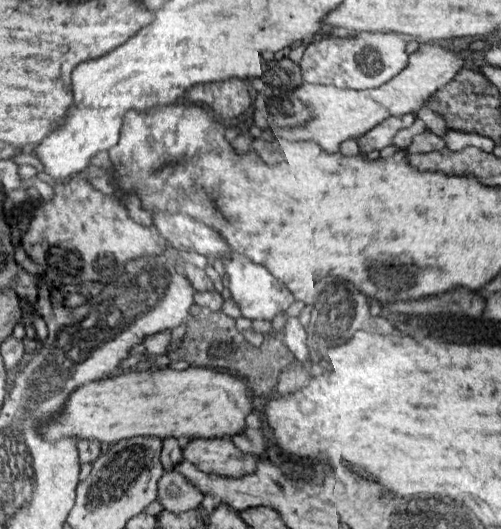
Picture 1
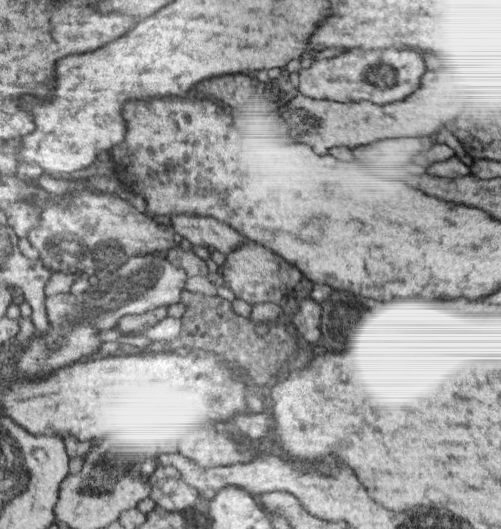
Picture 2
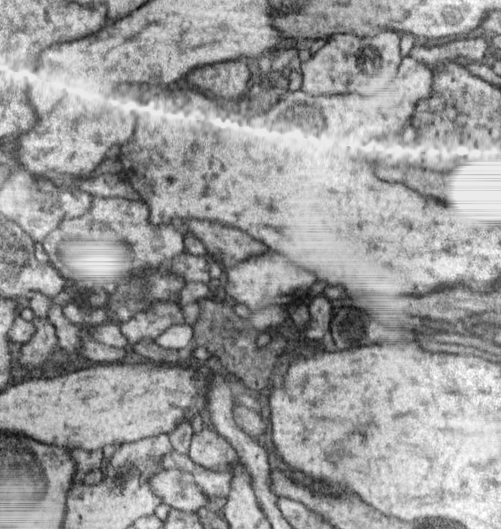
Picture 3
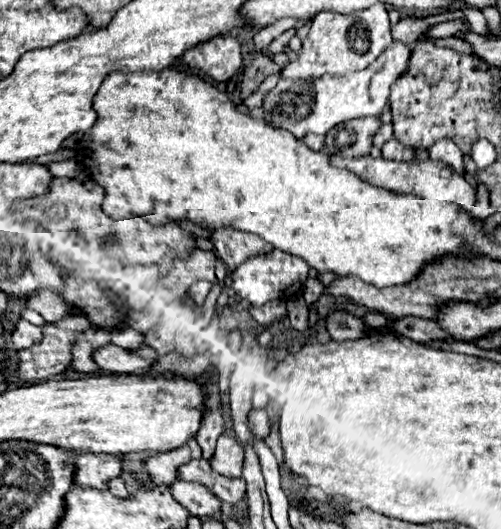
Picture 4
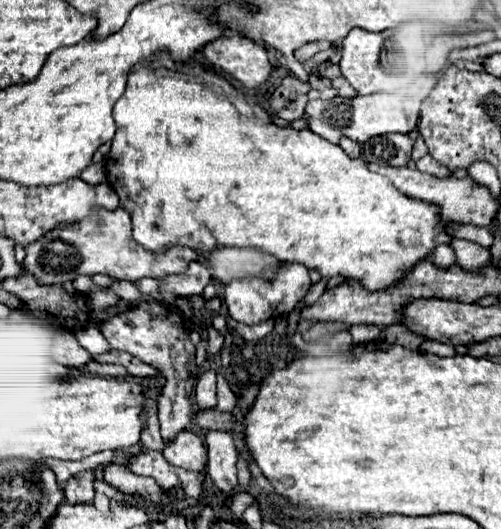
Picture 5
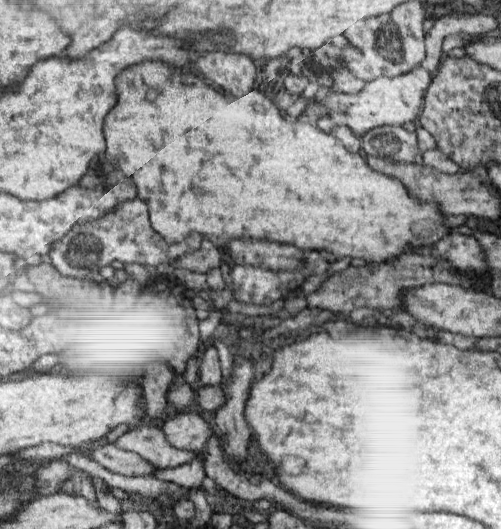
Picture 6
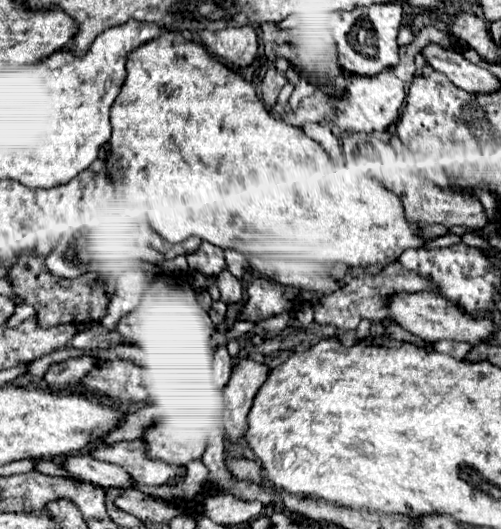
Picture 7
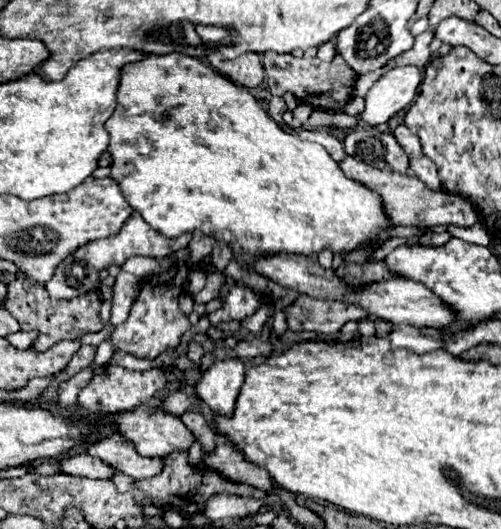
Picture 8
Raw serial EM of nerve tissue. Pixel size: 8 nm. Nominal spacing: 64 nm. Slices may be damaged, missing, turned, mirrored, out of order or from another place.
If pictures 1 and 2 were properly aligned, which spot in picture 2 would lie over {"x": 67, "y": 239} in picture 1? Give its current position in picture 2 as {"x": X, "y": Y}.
{"x": 69, "y": 228}

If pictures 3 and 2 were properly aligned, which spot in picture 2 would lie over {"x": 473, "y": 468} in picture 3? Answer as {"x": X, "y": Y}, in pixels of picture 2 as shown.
{"x": 462, "y": 460}

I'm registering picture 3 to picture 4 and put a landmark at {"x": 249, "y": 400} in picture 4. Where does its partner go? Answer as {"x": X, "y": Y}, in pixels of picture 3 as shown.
{"x": 227, "y": 396}

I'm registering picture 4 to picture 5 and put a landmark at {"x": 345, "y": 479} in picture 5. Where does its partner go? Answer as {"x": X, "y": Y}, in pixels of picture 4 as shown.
{"x": 354, "y": 478}

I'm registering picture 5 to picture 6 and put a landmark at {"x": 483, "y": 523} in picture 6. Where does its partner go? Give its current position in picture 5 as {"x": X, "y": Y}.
{"x": 488, "y": 523}

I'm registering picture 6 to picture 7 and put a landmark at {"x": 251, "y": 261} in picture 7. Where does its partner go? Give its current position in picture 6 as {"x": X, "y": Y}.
{"x": 242, "y": 254}

